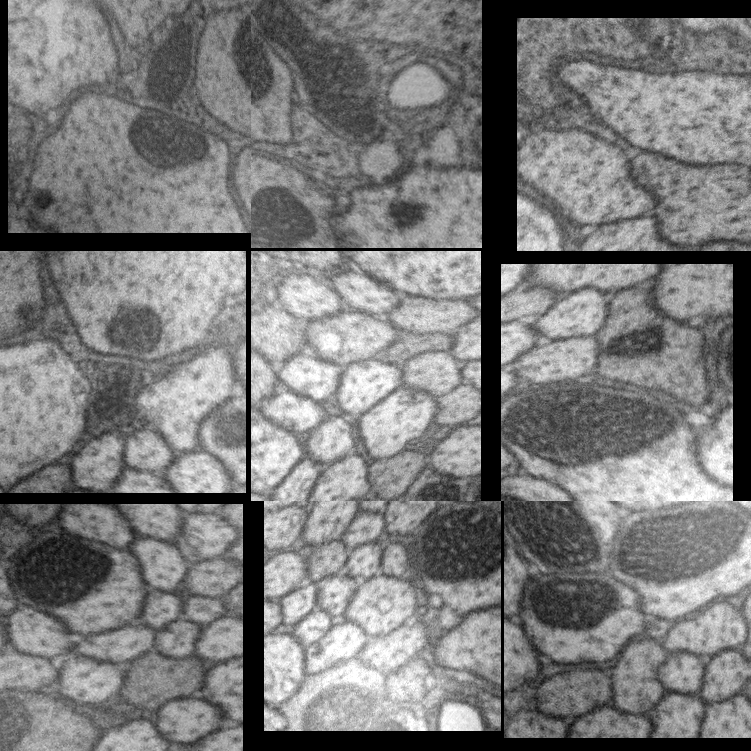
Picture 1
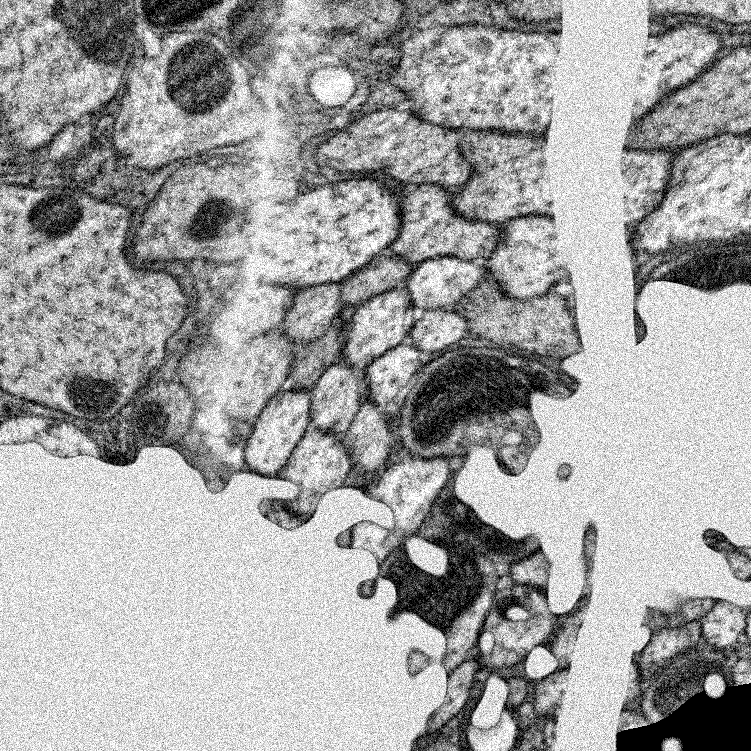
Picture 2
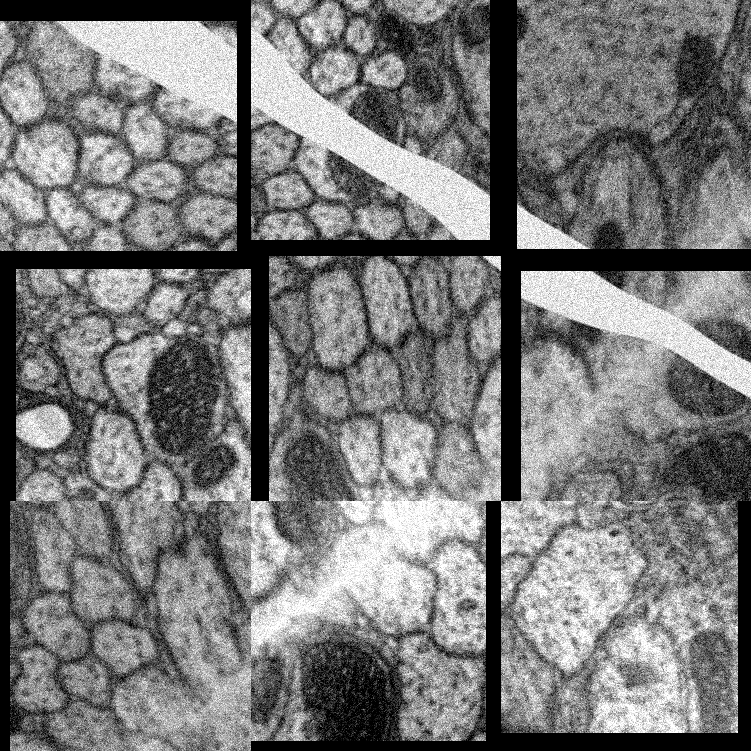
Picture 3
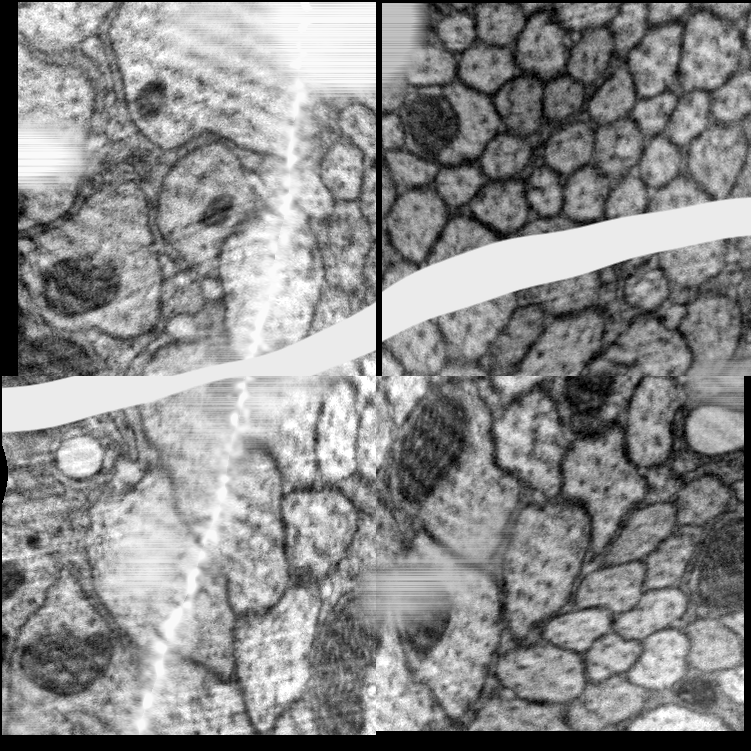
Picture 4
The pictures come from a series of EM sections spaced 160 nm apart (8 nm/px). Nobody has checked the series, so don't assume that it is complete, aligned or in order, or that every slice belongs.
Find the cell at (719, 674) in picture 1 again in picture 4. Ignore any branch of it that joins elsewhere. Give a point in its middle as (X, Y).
(611, 655)

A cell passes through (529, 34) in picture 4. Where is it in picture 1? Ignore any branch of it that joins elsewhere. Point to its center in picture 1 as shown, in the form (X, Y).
(210, 534)

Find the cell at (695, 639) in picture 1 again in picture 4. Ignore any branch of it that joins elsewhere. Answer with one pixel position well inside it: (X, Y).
(542, 673)

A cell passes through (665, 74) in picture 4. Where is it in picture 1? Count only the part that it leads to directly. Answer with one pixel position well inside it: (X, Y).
(232, 637)

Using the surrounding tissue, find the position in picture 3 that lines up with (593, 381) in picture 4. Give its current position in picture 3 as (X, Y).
(183, 385)

